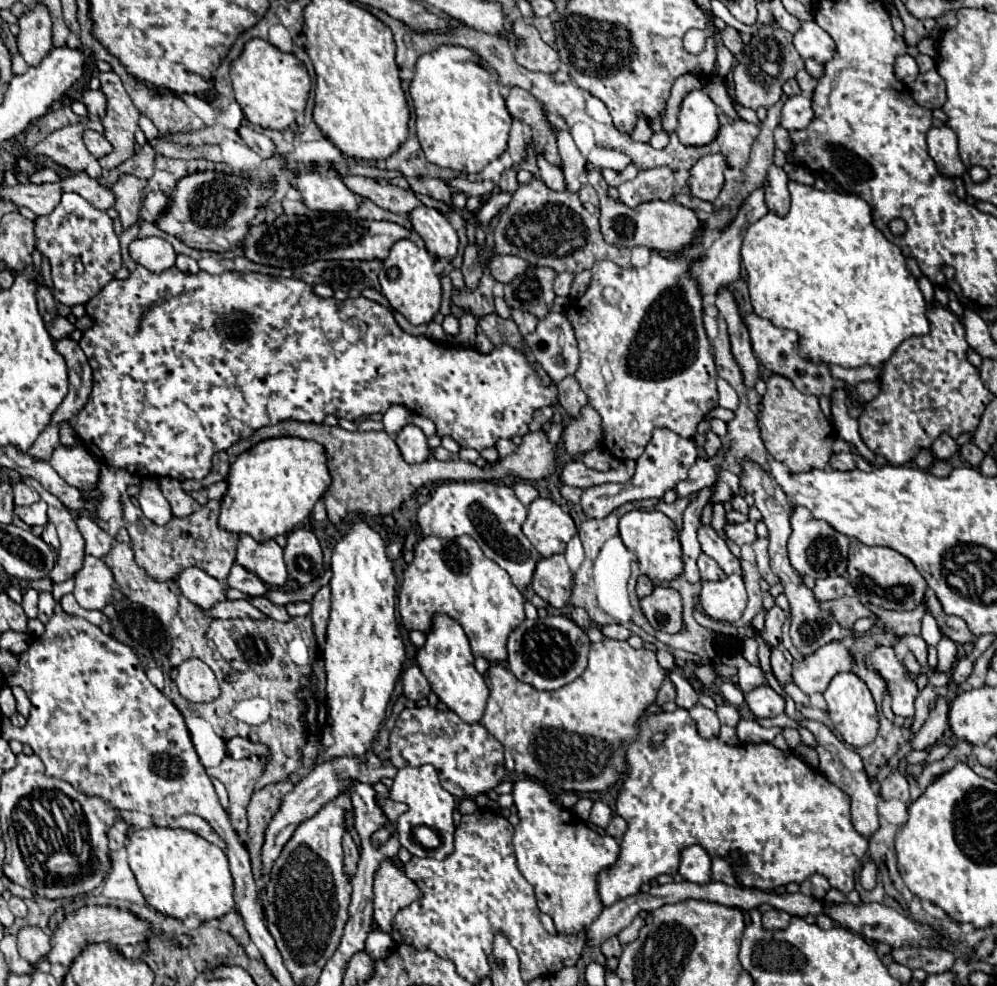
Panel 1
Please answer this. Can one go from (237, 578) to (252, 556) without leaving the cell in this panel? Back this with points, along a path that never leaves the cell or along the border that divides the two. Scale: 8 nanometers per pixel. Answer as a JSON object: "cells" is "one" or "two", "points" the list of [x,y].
{"cells":"two","points":[[235,564],[241,565],[244,569],[247,569],[248,571],[254,573],[254,575],[257,575],[270,588]]}

